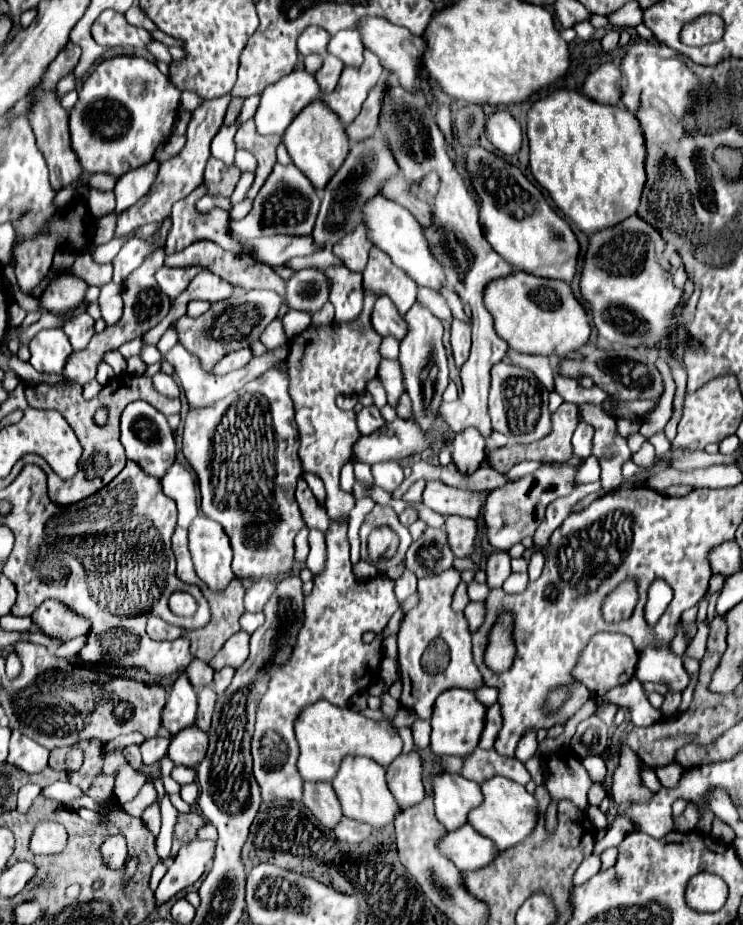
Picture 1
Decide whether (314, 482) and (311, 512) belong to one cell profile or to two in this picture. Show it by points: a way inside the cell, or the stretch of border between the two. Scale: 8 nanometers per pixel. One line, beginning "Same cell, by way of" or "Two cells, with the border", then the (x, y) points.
Two cells, with the border (303, 475), (304, 480), (306, 480), (308, 486), (310, 487), (310, 490), (312, 491), (312, 494), (317, 498), (319, 505), (323, 506)

